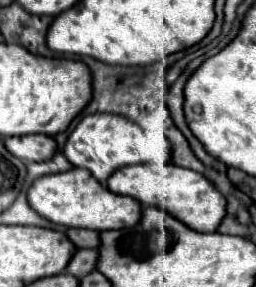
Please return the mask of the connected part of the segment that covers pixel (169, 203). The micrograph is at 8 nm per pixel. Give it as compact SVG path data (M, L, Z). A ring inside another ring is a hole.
M137 164L119 168L107 180L107 188L115 194L133 196L143 206L159 206L199 232L215 232L227 214L227 200L223 200L223 194L203 174L175 164Z

